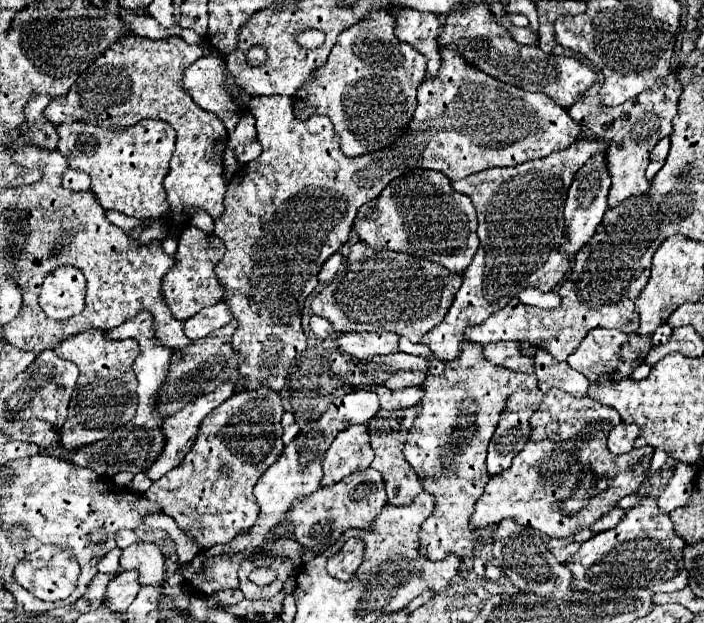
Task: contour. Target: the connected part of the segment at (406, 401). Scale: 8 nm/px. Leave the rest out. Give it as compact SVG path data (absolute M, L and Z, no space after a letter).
M370 387L372 391L376 391L376 395L380 397L380 407L382 409L406 409L406 407L414 407L420 403L422 399L422 389L420 387L404 387L400 391L388 391L388 387Z

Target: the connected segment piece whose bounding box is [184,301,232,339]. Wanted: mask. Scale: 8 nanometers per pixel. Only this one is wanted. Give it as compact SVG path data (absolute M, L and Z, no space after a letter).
M220 301L216 305L204 307L200 313L196 313L192 319L188 319L184 323L184 333L190 339L202 339L208 333L212 333L214 329L220 329L224 325L228 325L232 321L232 315L228 311L228 307Z

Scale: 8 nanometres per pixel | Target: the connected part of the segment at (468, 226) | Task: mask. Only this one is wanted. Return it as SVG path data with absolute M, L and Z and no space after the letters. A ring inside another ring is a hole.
M412 169L388 183L372 203L362 205L352 229L358 233L360 241L368 243L372 249L404 251L428 261L436 261L452 273L462 273L472 263L478 249L476 227L478 219L472 201L466 195L454 191L450 187L450 179L444 177L444 173ZM438 209L448 209L444 223L438 223L430 217L430 213Z

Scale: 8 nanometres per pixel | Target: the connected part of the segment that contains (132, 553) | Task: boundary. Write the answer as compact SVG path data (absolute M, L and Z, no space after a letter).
M138 541L136 545L126 547L120 555L120 565L122 569L138 569L140 585L160 585L166 577L164 555L148 541Z

